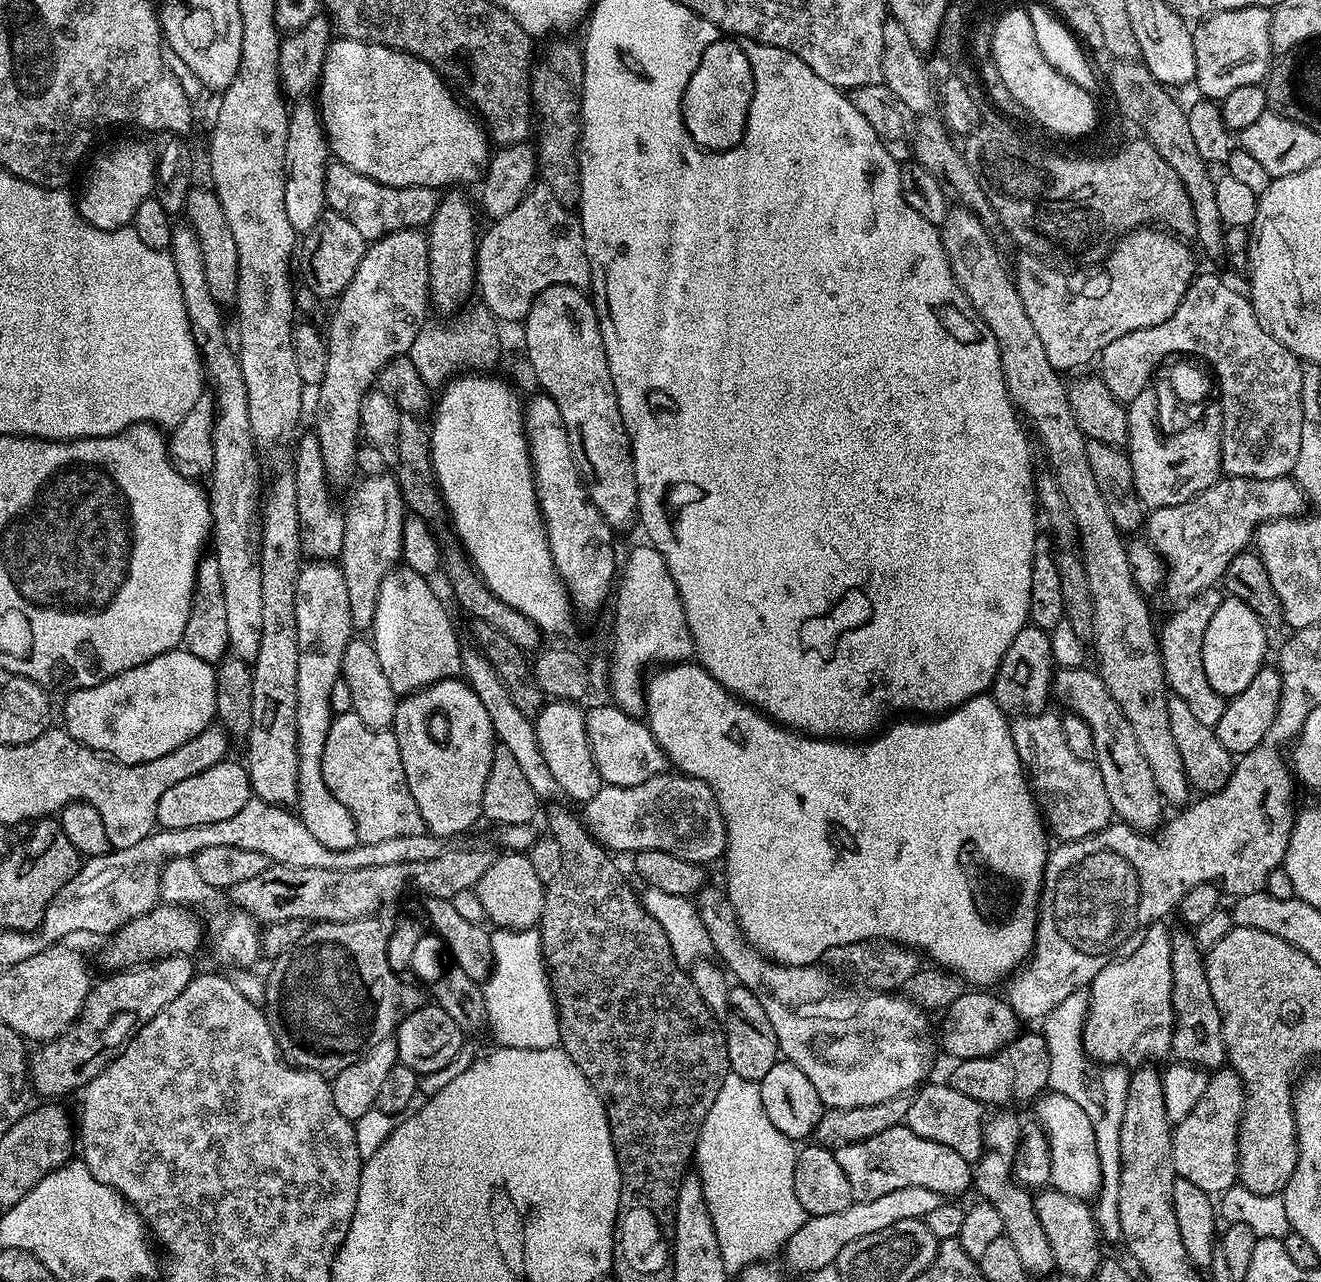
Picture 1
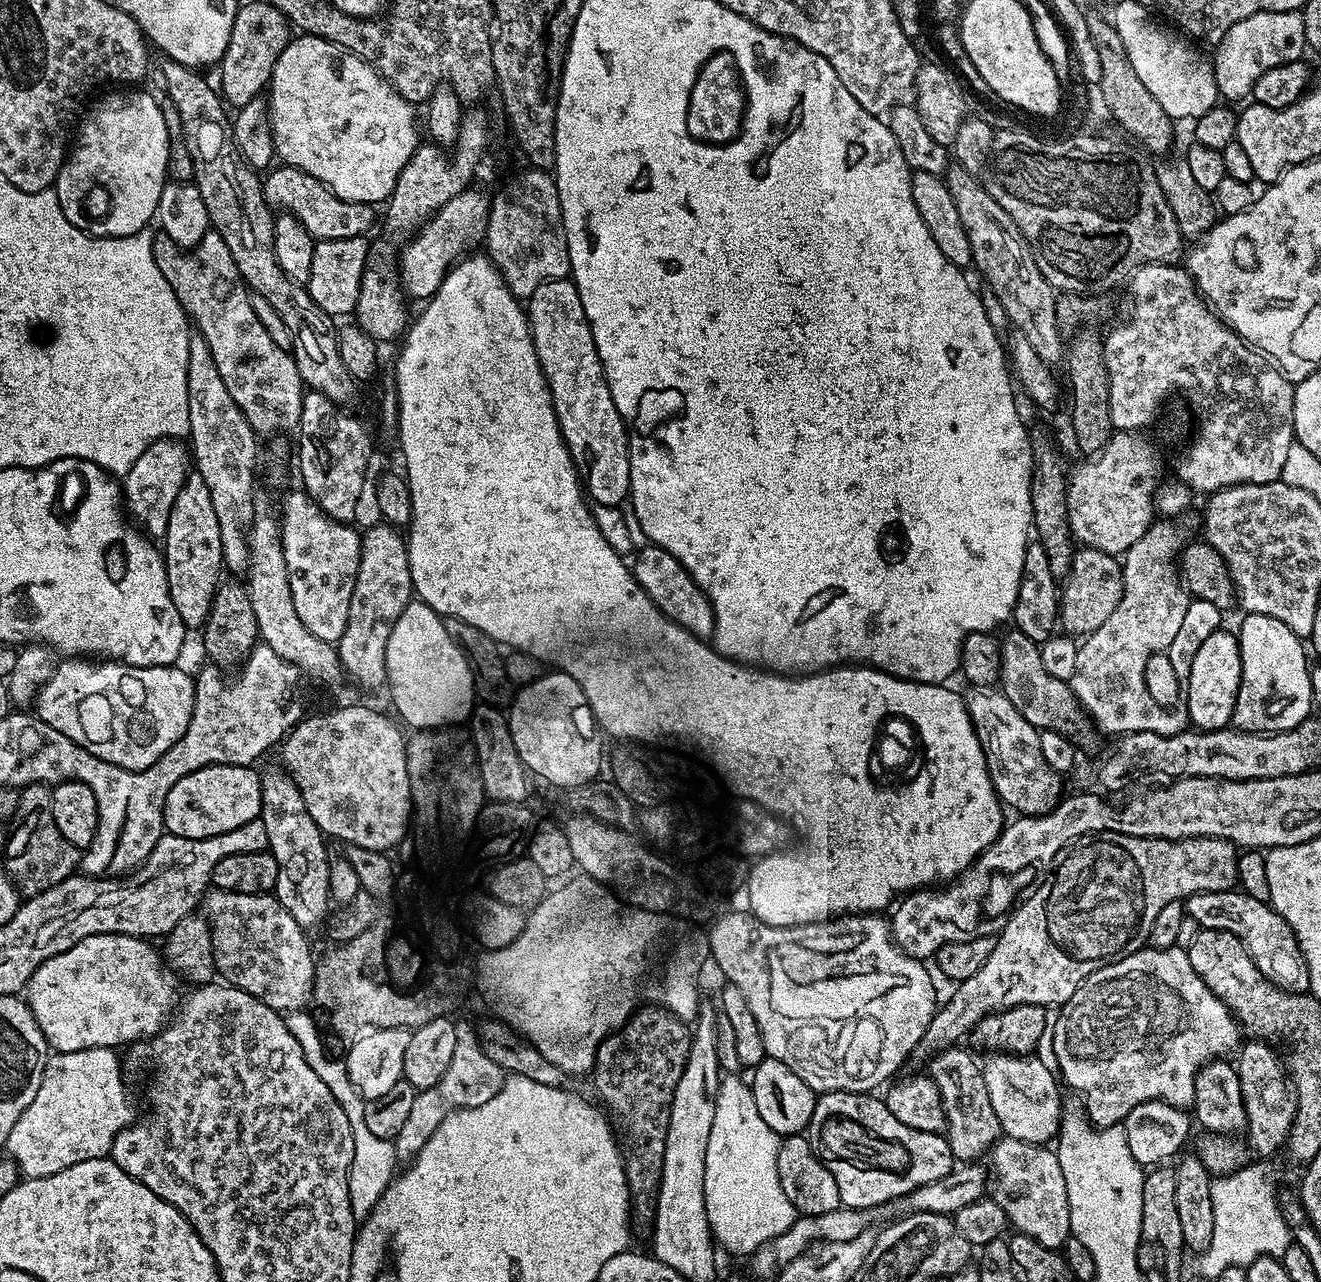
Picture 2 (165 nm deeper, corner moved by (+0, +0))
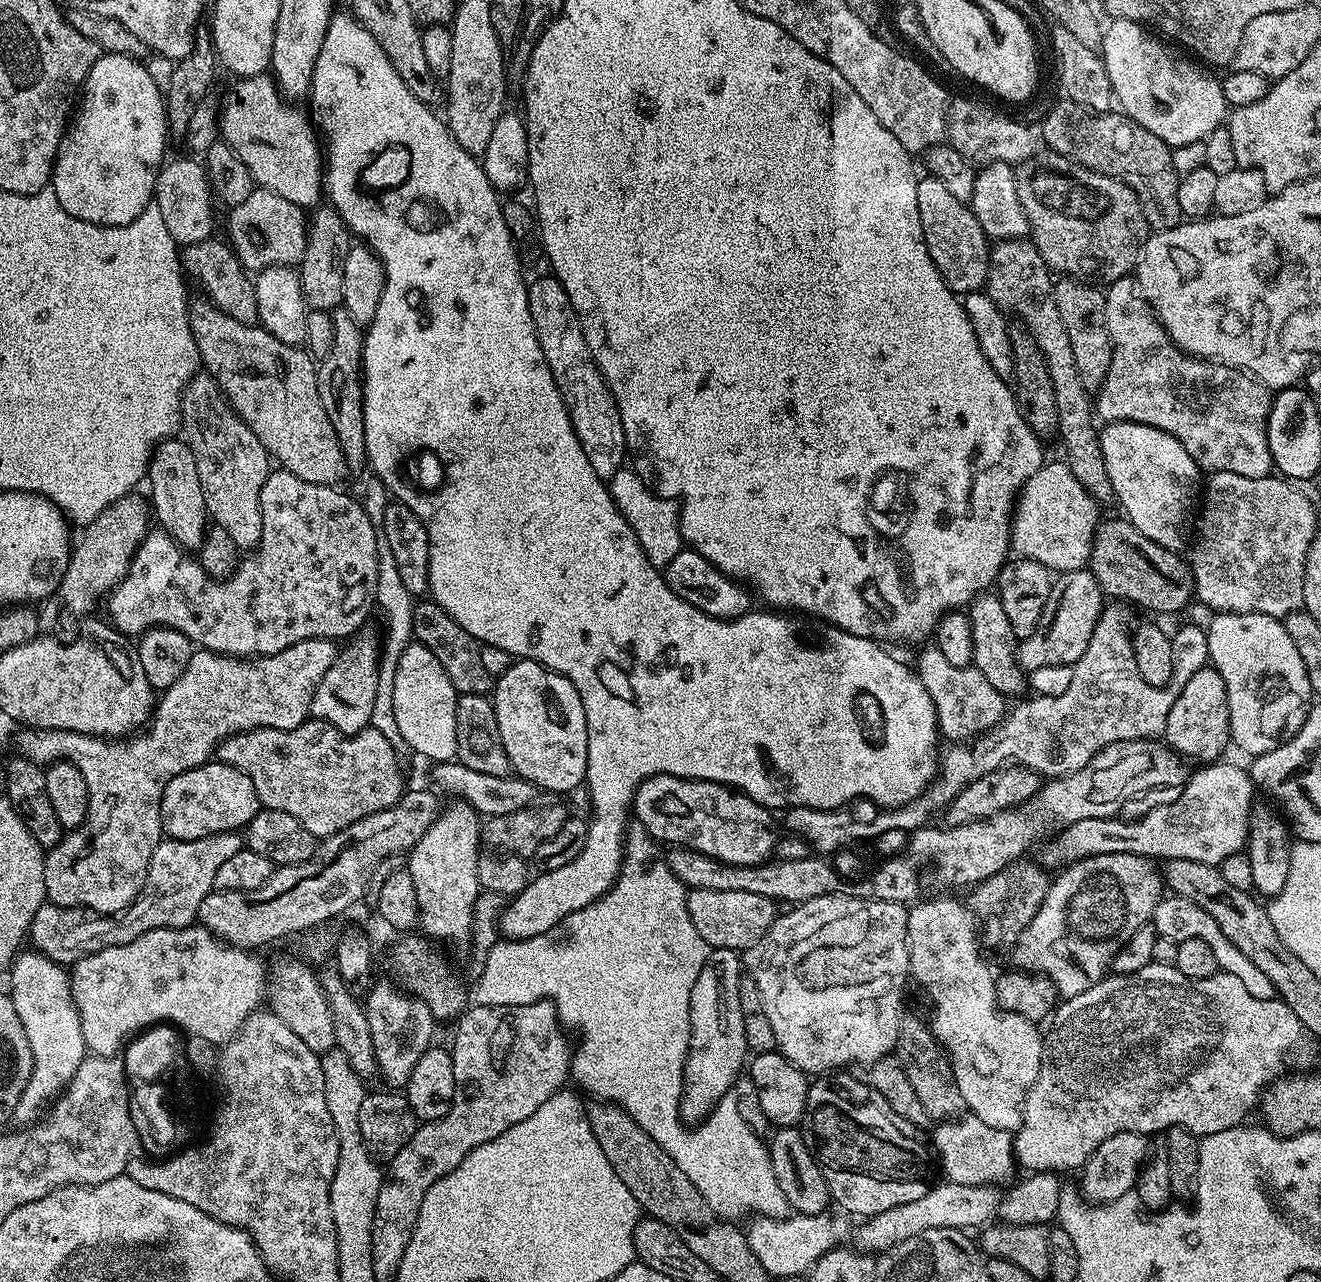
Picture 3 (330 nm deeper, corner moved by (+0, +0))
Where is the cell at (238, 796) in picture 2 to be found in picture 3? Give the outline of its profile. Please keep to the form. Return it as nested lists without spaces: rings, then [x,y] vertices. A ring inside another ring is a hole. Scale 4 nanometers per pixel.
[[[209,762],[178,774],[166,786],[160,803],[160,826],[163,835],[170,840],[197,840],[210,834],[235,832],[248,827],[254,814],[260,812],[262,805],[258,798],[258,790],[254,790],[254,782],[242,770],[229,764]]]

